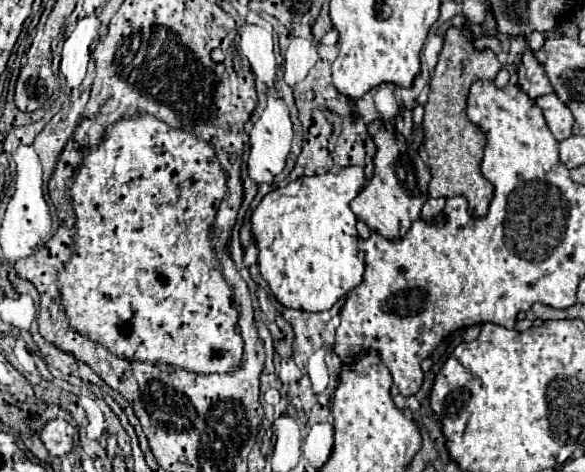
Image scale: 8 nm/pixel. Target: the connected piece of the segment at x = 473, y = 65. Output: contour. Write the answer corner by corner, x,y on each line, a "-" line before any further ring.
449,28
445,32
445,44
439,54
439,62
433,70
431,76
431,90
429,90
429,100
425,104
425,116
423,116
423,132
425,132
425,150
427,150
427,164
431,168
432,179
428,192
431,198
453,198
453,196
463,196
469,202
469,214
475,218
483,218
489,210
489,202
493,198
493,184
481,174
481,158
483,158
483,148
485,148
485,134
467,120
465,106
467,106
467,94
469,86
477,80
493,80
495,74
499,72
501,64
497,56
491,50
477,52
473,48
473,42
469,42
469,36
463,34
459,28

